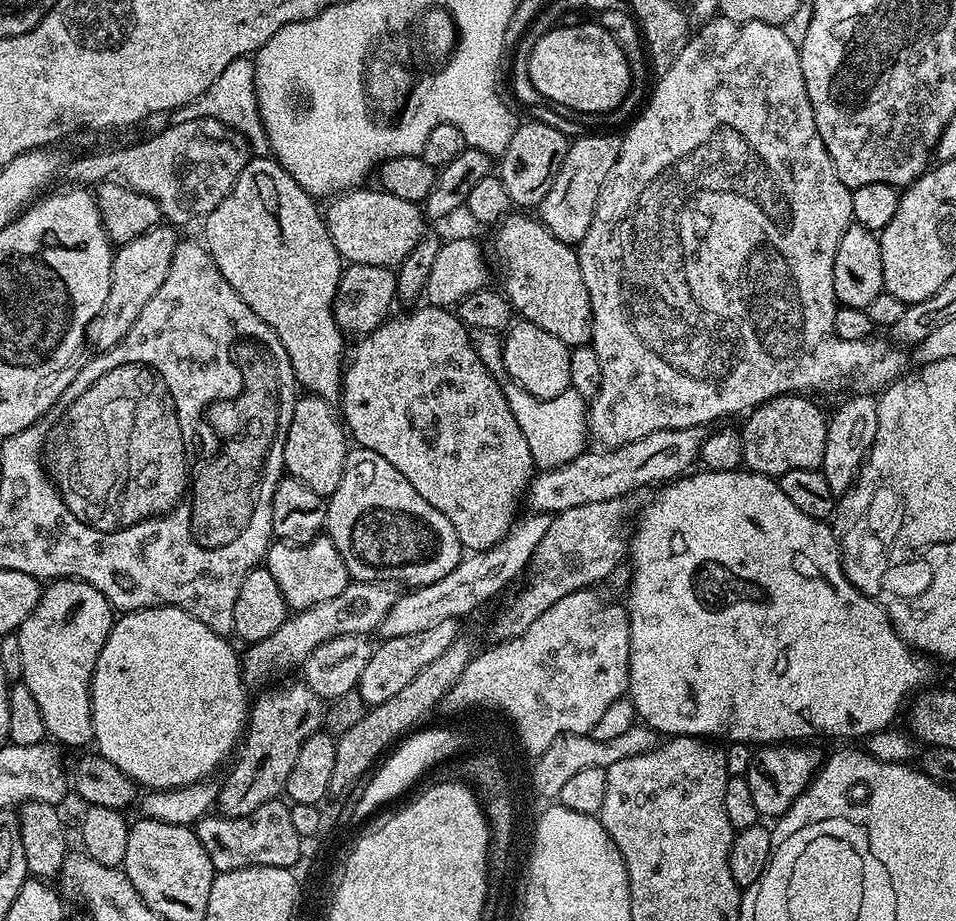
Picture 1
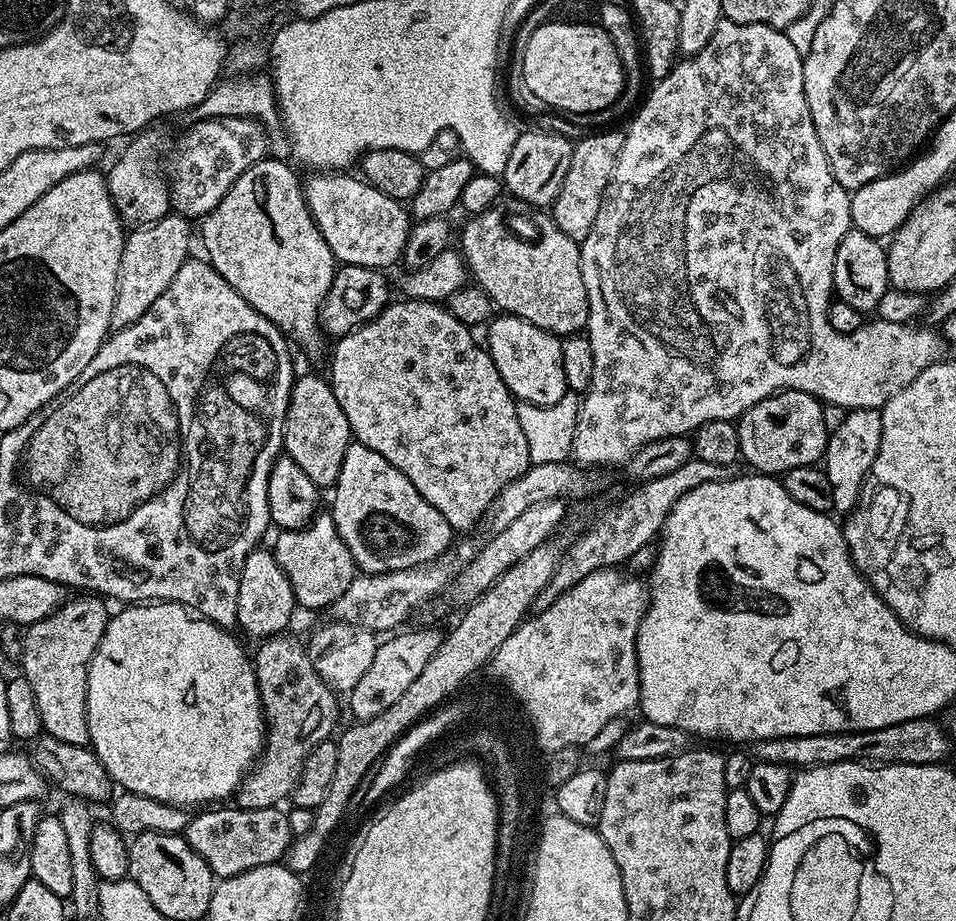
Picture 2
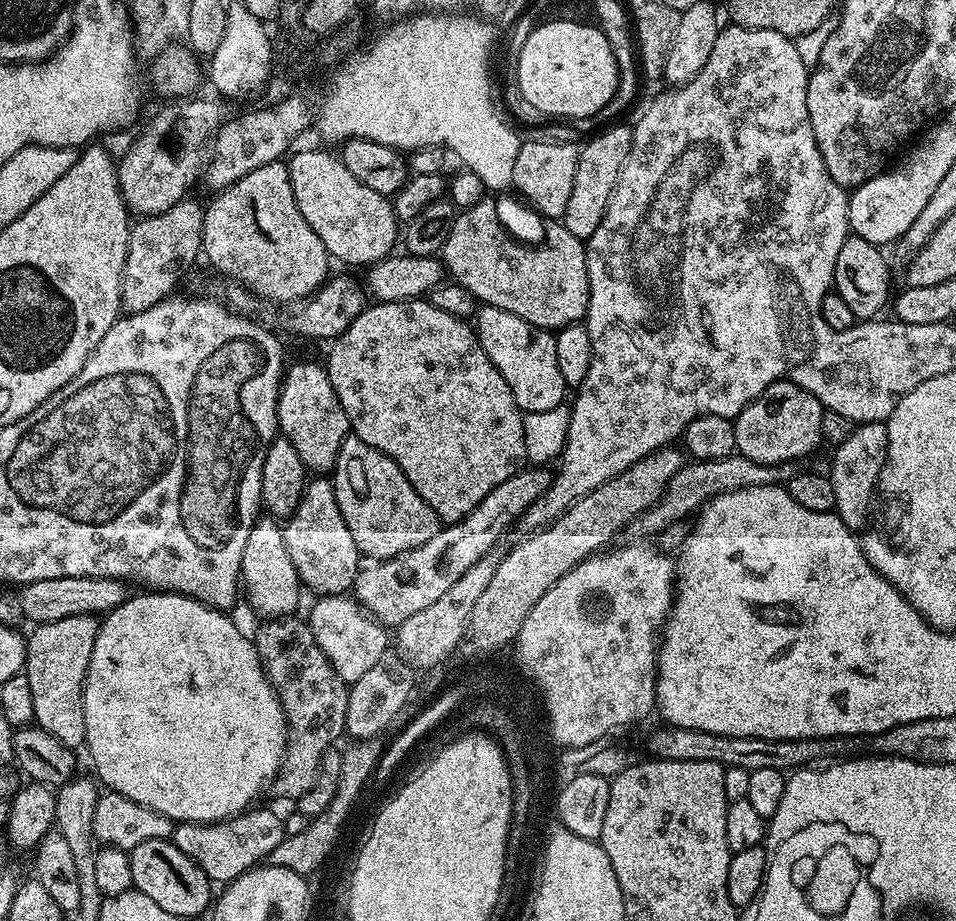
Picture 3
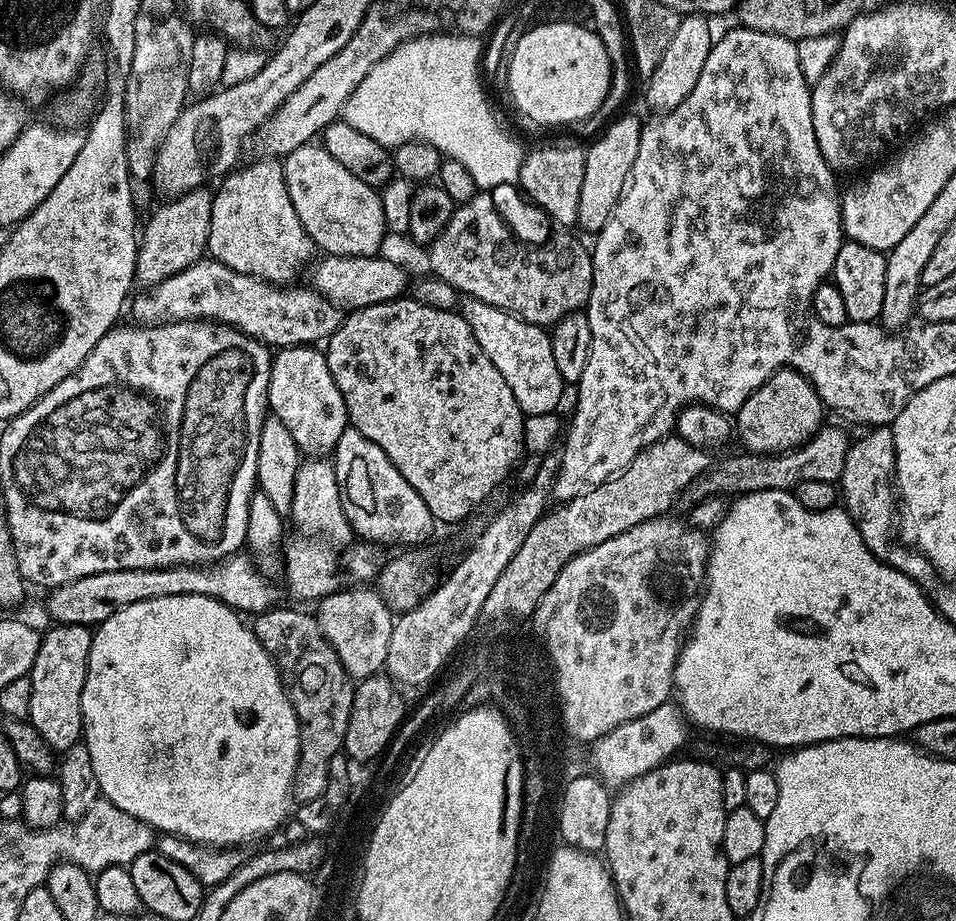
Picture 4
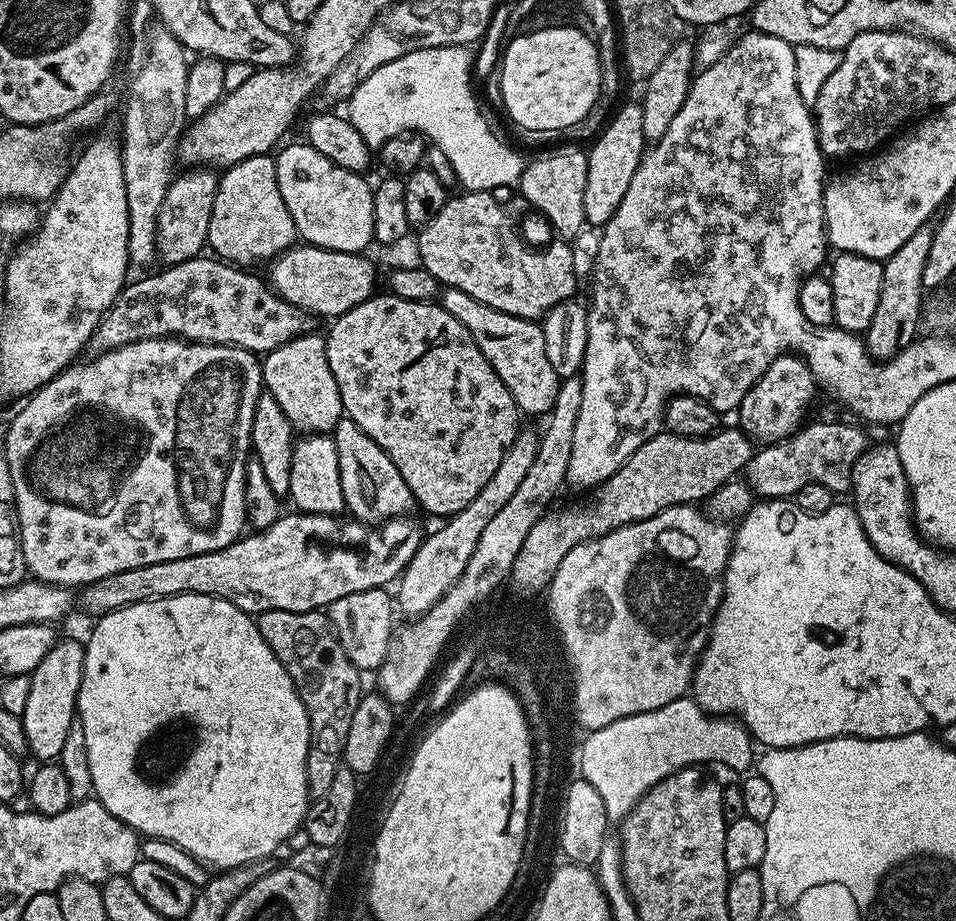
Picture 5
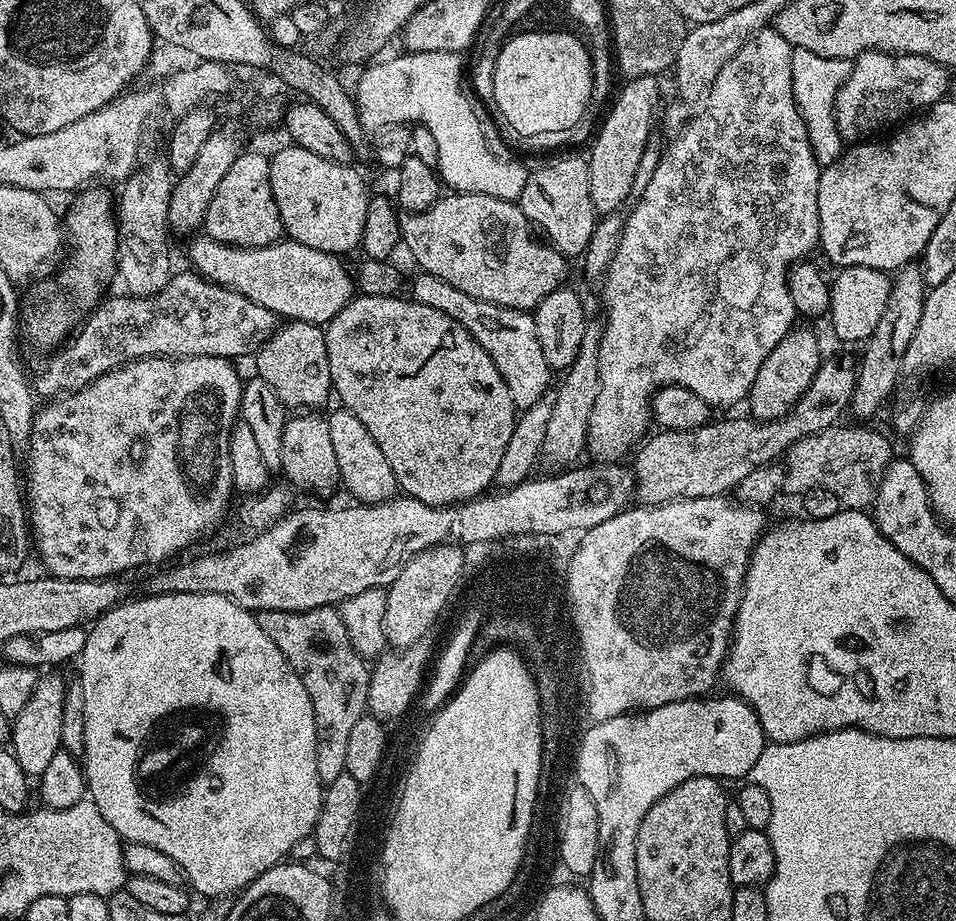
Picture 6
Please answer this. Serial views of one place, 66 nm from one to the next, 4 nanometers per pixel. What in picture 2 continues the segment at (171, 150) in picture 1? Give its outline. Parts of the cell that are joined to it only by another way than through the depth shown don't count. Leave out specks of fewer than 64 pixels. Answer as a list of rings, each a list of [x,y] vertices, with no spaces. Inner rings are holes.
[[[226,117],[189,127],[180,140],[176,157],[166,164],[170,208],[177,216],[203,218],[213,212],[234,182],[251,164],[265,159],[268,137],[264,125],[246,117]]]

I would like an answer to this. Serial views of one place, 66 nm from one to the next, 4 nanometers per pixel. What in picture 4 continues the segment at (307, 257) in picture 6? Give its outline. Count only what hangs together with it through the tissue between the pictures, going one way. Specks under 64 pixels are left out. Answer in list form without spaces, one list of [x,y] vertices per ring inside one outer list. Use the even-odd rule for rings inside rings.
[[[384,254],[374,256],[329,256],[315,261],[311,287],[341,310],[355,310],[381,304],[387,300],[398,300],[405,295],[410,284],[410,276],[404,273],[400,264],[387,260]]]

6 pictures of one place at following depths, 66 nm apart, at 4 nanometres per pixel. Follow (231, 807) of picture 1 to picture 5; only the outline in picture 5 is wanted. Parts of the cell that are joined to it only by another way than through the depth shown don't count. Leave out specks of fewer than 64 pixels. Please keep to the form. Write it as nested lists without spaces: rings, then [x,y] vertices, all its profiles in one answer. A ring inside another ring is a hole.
[[[266,610],[255,617],[262,638],[286,666],[298,694],[308,711],[312,731],[312,748],[308,751],[308,794],[312,800],[322,798],[342,766],[346,734],[350,734],[350,718],[358,710],[362,695],[360,669],[346,658],[332,622],[323,611],[291,612]]]

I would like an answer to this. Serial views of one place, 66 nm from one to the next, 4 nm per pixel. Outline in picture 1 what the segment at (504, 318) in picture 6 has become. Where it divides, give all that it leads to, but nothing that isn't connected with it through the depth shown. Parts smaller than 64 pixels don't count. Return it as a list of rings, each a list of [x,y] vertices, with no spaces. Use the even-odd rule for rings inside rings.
[[[520,318],[503,333],[502,349],[507,379],[522,386],[522,390],[534,394],[539,400],[558,398],[558,394],[572,387],[569,345],[554,338],[554,334],[546,334],[546,330]]]

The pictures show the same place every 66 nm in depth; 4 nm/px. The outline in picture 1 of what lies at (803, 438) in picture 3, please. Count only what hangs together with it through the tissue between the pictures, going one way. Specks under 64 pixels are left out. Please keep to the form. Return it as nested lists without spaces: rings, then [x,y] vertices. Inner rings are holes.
[[[804,394],[776,396],[747,413],[740,437],[744,447],[744,464],[751,471],[779,478],[790,470],[819,469],[826,454],[828,420],[826,412]]]

